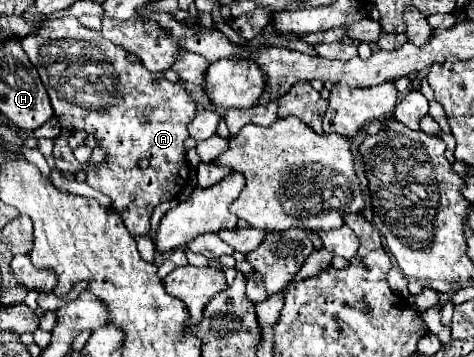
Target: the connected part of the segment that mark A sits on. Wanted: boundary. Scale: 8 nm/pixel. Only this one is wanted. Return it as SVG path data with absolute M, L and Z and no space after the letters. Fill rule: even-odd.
M72 16L56 18L56 20L46 20L46 24L42 24L42 28L38 30L38 34L30 34L30 36L24 36L24 38L22 38L22 48L24 48L24 52L28 54L30 62L36 66L36 70L38 70L38 74L40 74L40 78L42 78L46 90L48 90L50 102L52 102L52 106L54 106L54 116L60 120L62 130L64 130L64 132L60 134L60 138L54 140L54 160L56 160L56 168L58 168L58 170L64 170L64 172L76 172L76 170L86 168L87 166L87 163L84 163L83 165L78 162L78 160L74 158L72 150L66 146L68 136L70 136L68 130L78 130L78 132L84 130L84 132L88 132L88 134L94 134L94 136L98 138L98 142L102 144L102 148L106 148L106 152L108 152L108 166L86 168L86 182L90 184L94 190L106 194L106 196L112 200L114 210L122 216L122 220L124 220L124 224L126 224L126 228L128 228L130 234L134 234L134 236L148 234L148 230L150 230L150 216L152 216L152 210L154 210L158 204L162 204L162 202L168 202L168 200L178 198L178 194L184 190L184 186L186 186L188 180L190 180L190 166L188 166L188 162L186 162L184 140L188 138L188 124L190 124L190 122L194 120L194 116L196 116L196 102L188 96L188 92L184 90L184 86L182 86L180 82L176 82L176 84L174 84L174 82L168 82L162 74L154 74L154 72L146 70L146 68L142 66L142 62L138 62L138 56L134 56L132 52L126 52L126 50L118 48L116 44L108 42L108 40L102 38L98 32L88 30L86 26L82 26L82 24L80 24L76 18L72 18ZM140 158L148 158L148 160L150 160L150 166L148 166L146 170L140 170L140 168L138 168L136 162L138 162Z

